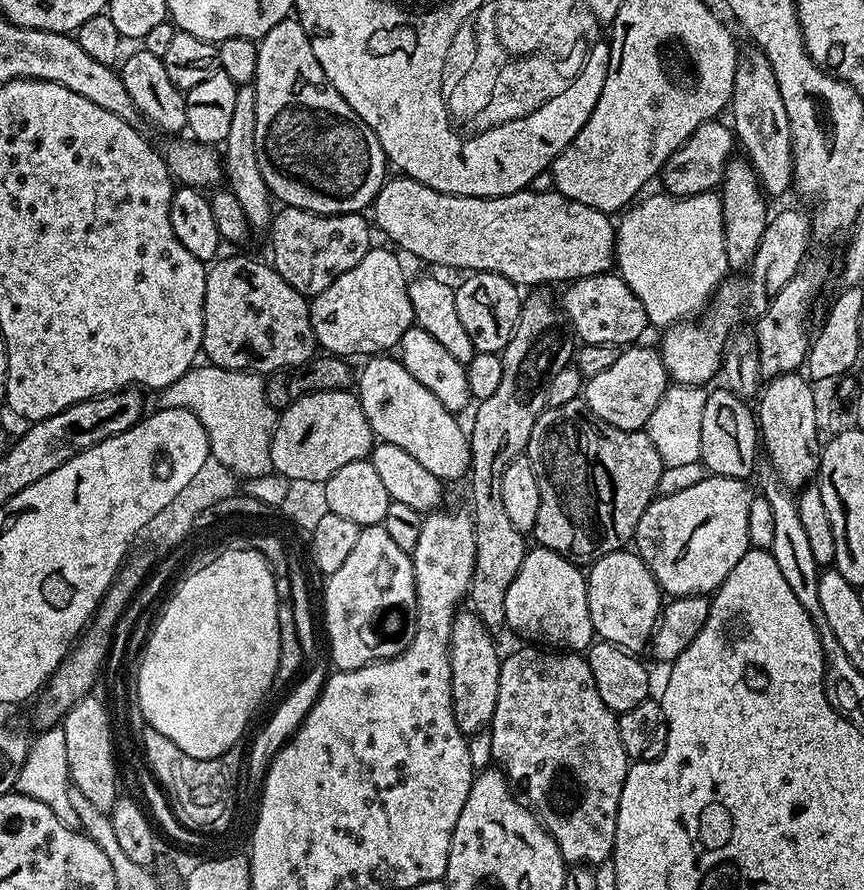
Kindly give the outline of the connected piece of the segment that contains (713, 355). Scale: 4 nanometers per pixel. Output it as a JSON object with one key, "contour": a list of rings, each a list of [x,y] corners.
{"contour":[[[784,208],[777,216],[775,213],[769,219],[758,254],[754,254],[754,262],[747,273],[725,278],[698,319],[681,320],[679,324],[670,324],[663,329],[664,337],[658,343],[658,351],[669,377],[677,384],[704,386],[707,380],[718,376],[728,341],[743,325],[740,323],[744,315],[748,311],[759,314],[766,310],[770,297],[778,294],[778,290],[782,290],[782,286],[786,286],[786,282],[790,282],[790,278],[800,271],[809,255],[808,244],[812,243],[812,222],[807,211]]]}

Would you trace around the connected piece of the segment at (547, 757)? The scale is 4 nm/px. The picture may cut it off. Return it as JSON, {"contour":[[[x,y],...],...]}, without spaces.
{"contour":[[[524,646],[517,652],[505,655],[500,662],[500,677],[498,678],[498,702],[494,706],[492,723],[490,725],[490,735],[492,737],[492,759],[495,767],[508,777],[509,781],[522,793],[523,799],[531,808],[534,815],[539,818],[545,830],[554,838],[554,842],[560,851],[560,857],[565,865],[585,865],[597,866],[609,859],[612,855],[614,838],[616,837],[616,827],[618,826],[618,802],[622,798],[622,786],[626,782],[626,774],[630,767],[630,761],[626,750],[622,750],[622,738],[618,738],[618,716],[611,712],[602,702],[602,697],[598,694],[598,686],[594,686],[594,674],[590,674],[590,666],[583,655],[575,651],[567,650],[541,650],[536,646]]]}

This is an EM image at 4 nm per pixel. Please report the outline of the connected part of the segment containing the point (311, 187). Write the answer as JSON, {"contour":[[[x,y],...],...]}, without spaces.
{"contour":[[[289,18],[278,22],[278,26],[274,26],[274,30],[266,33],[257,43],[256,49],[258,50],[258,70],[254,81],[256,86],[254,138],[256,139],[258,166],[262,170],[262,178],[266,182],[268,191],[281,205],[289,208],[301,208],[307,212],[317,212],[320,216],[344,216],[348,212],[363,213],[376,199],[377,194],[380,193],[380,187],[384,185],[386,179],[386,173],[384,173],[386,157],[374,130],[370,130],[370,126],[366,126],[366,122],[362,122],[362,118],[358,118],[358,114],[346,102],[346,98],[342,98],[342,94],[338,94],[338,90],[334,90],[334,86],[330,82],[330,78],[326,78],[322,66],[318,66],[318,58],[314,58],[314,46],[310,46],[310,38],[299,20]]]}

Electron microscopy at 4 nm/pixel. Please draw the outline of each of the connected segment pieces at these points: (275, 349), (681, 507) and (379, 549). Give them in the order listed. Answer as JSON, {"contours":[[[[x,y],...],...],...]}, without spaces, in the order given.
{"contours":[[[[226,256],[217,259],[207,269],[203,355],[208,355],[215,367],[257,374],[297,368],[313,359],[317,355],[318,345],[308,313],[310,304],[305,296],[282,279],[271,263],[264,261],[263,264],[248,256]]],[[[708,474],[703,480],[687,487],[686,490],[664,496],[657,495],[656,499],[648,505],[636,527],[634,551],[654,574],[654,578],[660,584],[661,593],[672,598],[715,593],[720,583],[730,574],[730,570],[738,566],[740,559],[750,550],[748,526],[750,502],[754,492],[746,485],[744,480]]],[[[383,524],[363,525],[358,534],[358,542],[351,548],[350,554],[346,557],[346,562],[335,570],[332,575],[327,577],[328,585],[324,588],[324,624],[328,627],[328,644],[332,647],[332,660],[336,663],[335,667],[339,671],[354,670],[367,664],[373,664],[376,660],[388,660],[391,656],[396,656],[406,646],[412,637],[412,628],[410,627],[410,617],[413,615],[416,607],[416,575],[412,569],[412,558],[407,552],[403,552],[397,544],[390,539],[390,534],[386,534]]]]}

